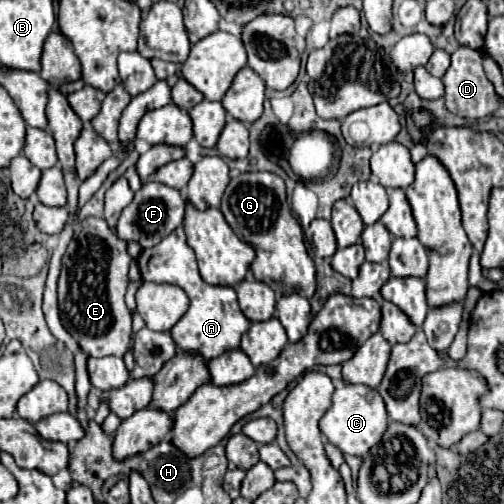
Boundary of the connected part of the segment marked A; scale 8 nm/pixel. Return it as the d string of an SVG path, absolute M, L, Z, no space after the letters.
M176 228L158 246L142 250L136 262L140 266L140 274L144 280L172 282L180 286L190 298L188 312L170 330L178 348L192 354L202 354L206 360L212 360L220 356L222 352L240 346L240 338L250 328L250 320L242 314L232 286L212 286L202 280L198 272L198 264L196 264L196 254L186 244L186 236L182 228Z

